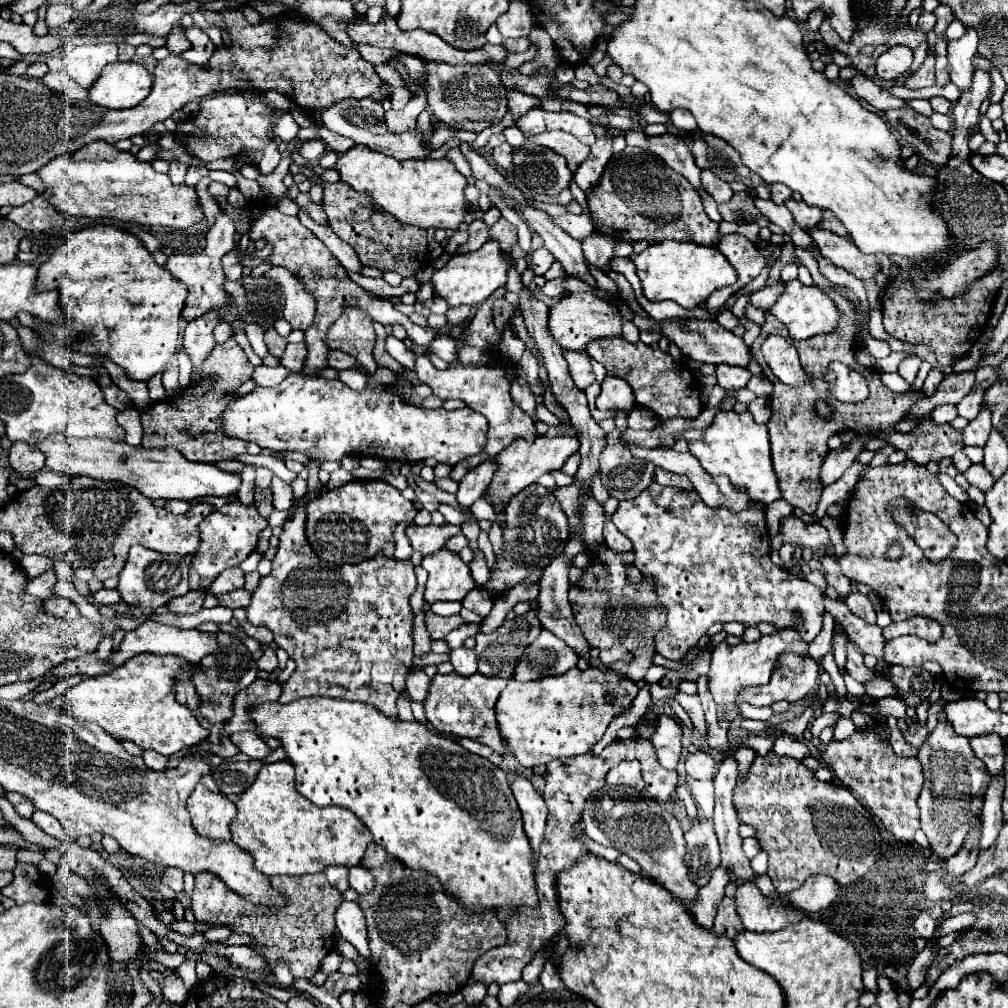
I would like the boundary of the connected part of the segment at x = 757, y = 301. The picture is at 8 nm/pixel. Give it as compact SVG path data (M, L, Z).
M783 283L775 285L775 287L765 287L765 289L757 291L757 293L753 293L753 295L751 295L751 305L753 305L753 307L759 307L759 309L763 309L763 311L769 309L769 307L777 301L781 289L783 289Z

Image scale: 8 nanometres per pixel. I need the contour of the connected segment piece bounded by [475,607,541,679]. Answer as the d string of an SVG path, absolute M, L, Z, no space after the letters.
M533 607L529 613L515 617L513 621L505 621L495 633L491 635L477 635L477 661L479 661L479 671L483 675L501 675L503 679L513 677L513 667L517 665L517 659L523 655L523 651L537 639L541 631L541 623L537 619L537 607Z

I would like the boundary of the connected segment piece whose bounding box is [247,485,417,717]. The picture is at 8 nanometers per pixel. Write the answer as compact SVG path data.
M323 485L317 493L305 493L295 503L295 511L289 521L283 523L283 533L279 537L277 555L273 559L273 571L269 583L259 583L251 595L247 607L247 619L255 627L267 627L275 635L275 643L289 653L297 663L295 673L287 683L283 683L281 703L291 703L309 695L327 695L347 701L363 701L383 711L387 717L397 715L397 697L405 687L405 677L413 665L413 611L409 605L409 595L415 591L415 573L409 559L385 559L383 553L377 553L373 559L350 565L333 567L311 567L317 553L309 547L305 535L305 515L307 503L321 497L327 491Z

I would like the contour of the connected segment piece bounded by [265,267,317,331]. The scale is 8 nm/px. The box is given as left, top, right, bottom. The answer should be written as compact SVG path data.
M273 267L265 275L271 281L279 281L279 285L283 287L283 293L285 293L283 317L291 323L293 329L307 331L315 319L315 309L317 309L315 297L309 291L305 291L305 285L297 281L297 277L287 269Z

